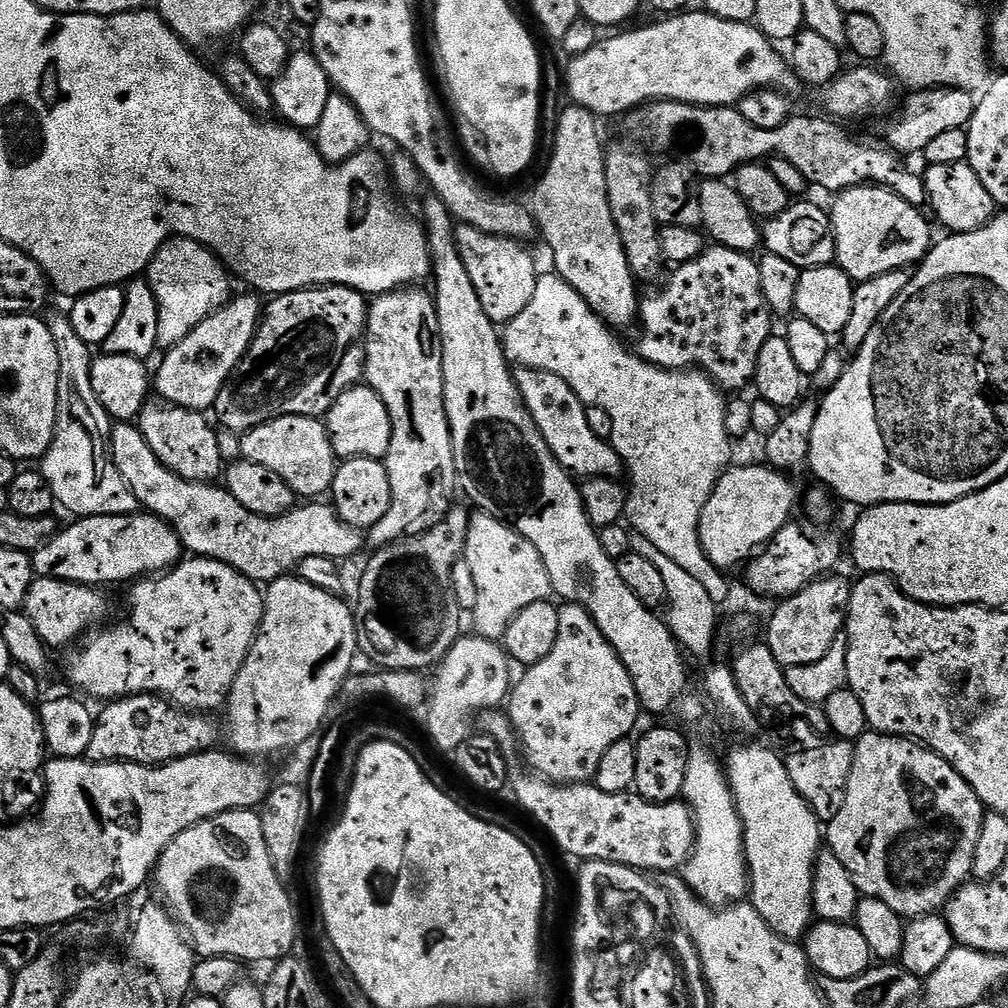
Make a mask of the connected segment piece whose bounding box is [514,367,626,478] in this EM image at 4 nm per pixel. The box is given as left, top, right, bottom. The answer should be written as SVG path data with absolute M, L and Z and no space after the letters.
M517 367L514 375L524 404L530 410L538 430L542 430L542 438L546 438L550 450L569 474L576 478L620 478L625 475L625 465L619 454L609 441L598 438L598 434L590 430L590 422L586 422L586 407L562 378L546 370L523 367Z

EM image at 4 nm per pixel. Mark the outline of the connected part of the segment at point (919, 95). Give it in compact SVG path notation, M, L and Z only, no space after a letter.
M921 88L913 91L911 95L900 109L897 107L891 113L893 116L884 124L883 139L887 147L897 154L922 154L926 146L930 146L930 141L938 138L938 134L943 134L945 130L967 129L976 109L977 97L961 88Z

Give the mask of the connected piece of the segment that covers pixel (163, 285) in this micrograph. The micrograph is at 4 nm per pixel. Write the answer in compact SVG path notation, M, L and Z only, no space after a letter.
M178 236L168 240L154 254L146 269L146 279L158 298L158 345L161 349L172 348L194 326L224 307L234 289L228 281L230 272L211 248L205 248L196 240Z

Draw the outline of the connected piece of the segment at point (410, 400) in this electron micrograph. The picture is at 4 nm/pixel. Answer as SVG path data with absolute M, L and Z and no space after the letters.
M409 286L375 297L368 306L368 330L364 342L364 380L367 387L376 391L386 402L392 423L392 441L386 457L392 501L386 518L367 529L366 544L379 550L406 536L417 536L432 527L438 519L436 500L440 500L440 512L452 511L452 495L458 492L458 473L454 462L452 435L444 405L444 375L442 374L442 338L438 326L436 301L423 292L423 287Z

